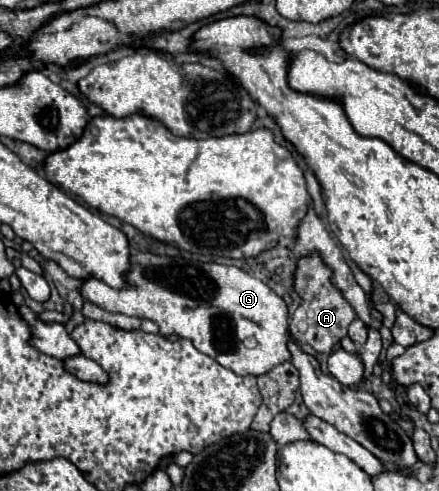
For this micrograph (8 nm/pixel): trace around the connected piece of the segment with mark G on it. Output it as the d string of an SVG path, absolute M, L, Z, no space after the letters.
M132 253L130 267L126 273L124 289L112 289L104 281L96 277L88 277L80 285L80 293L84 301L98 305L110 313L122 313L138 319L150 319L160 327L162 337L178 335L186 337L194 343L198 351L216 359L222 367L234 371L236 375L264 375L276 365L290 359L290 351L286 341L292 339L288 333L288 309L286 303L260 279L240 271L232 265L218 263L190 263L180 257L160 257L154 253Z

